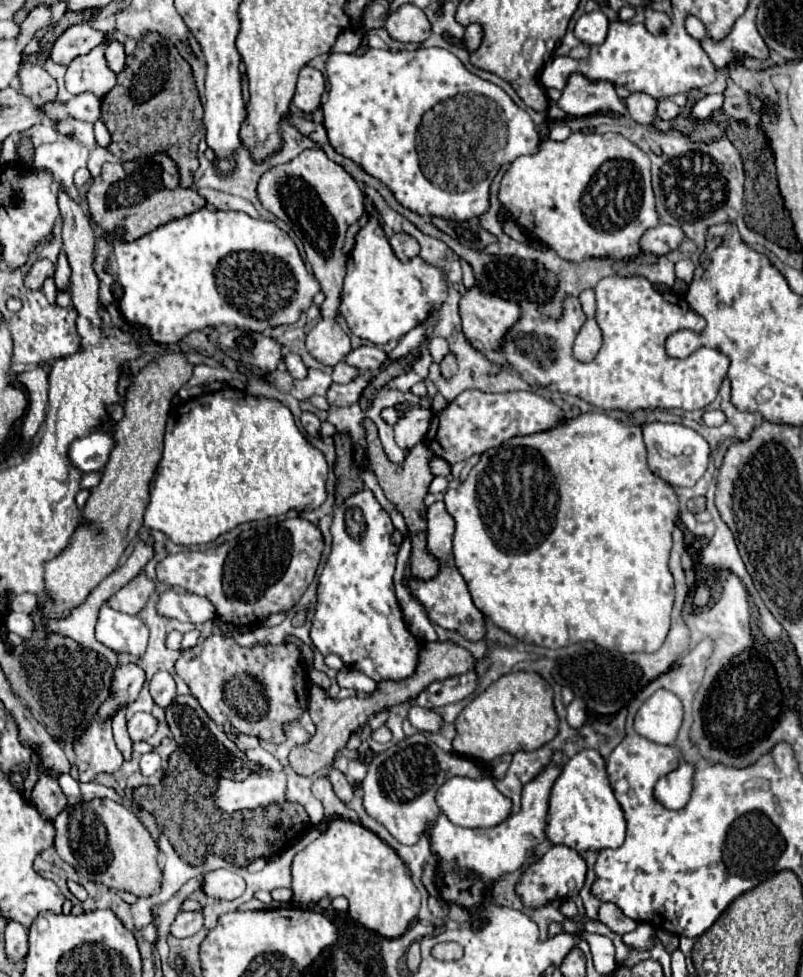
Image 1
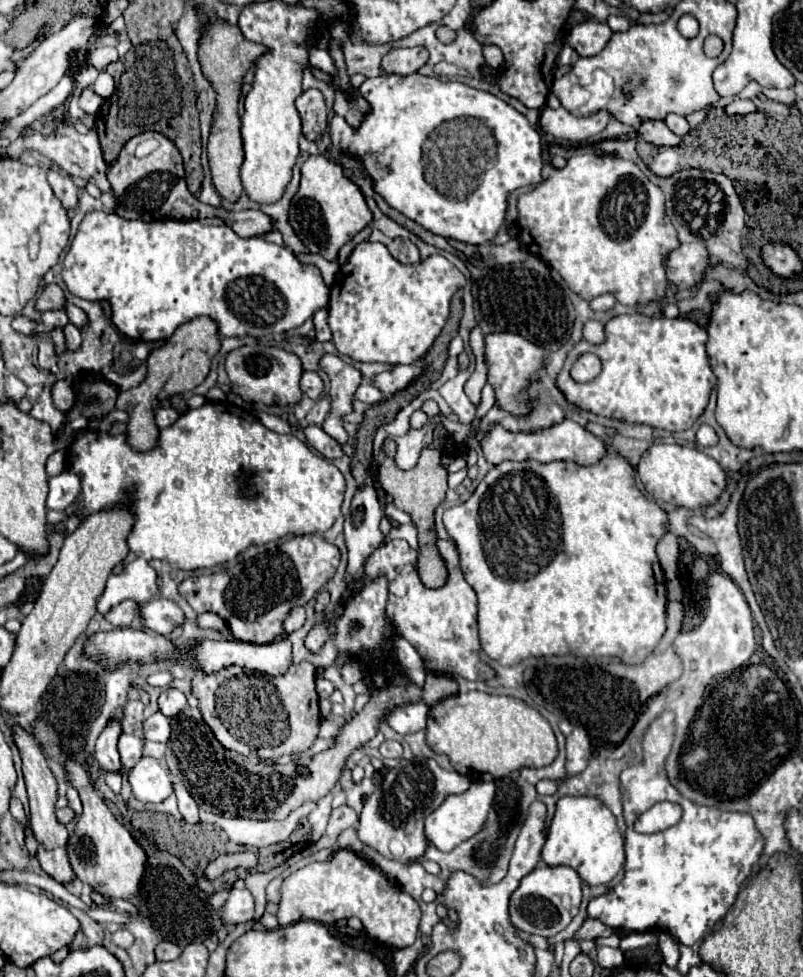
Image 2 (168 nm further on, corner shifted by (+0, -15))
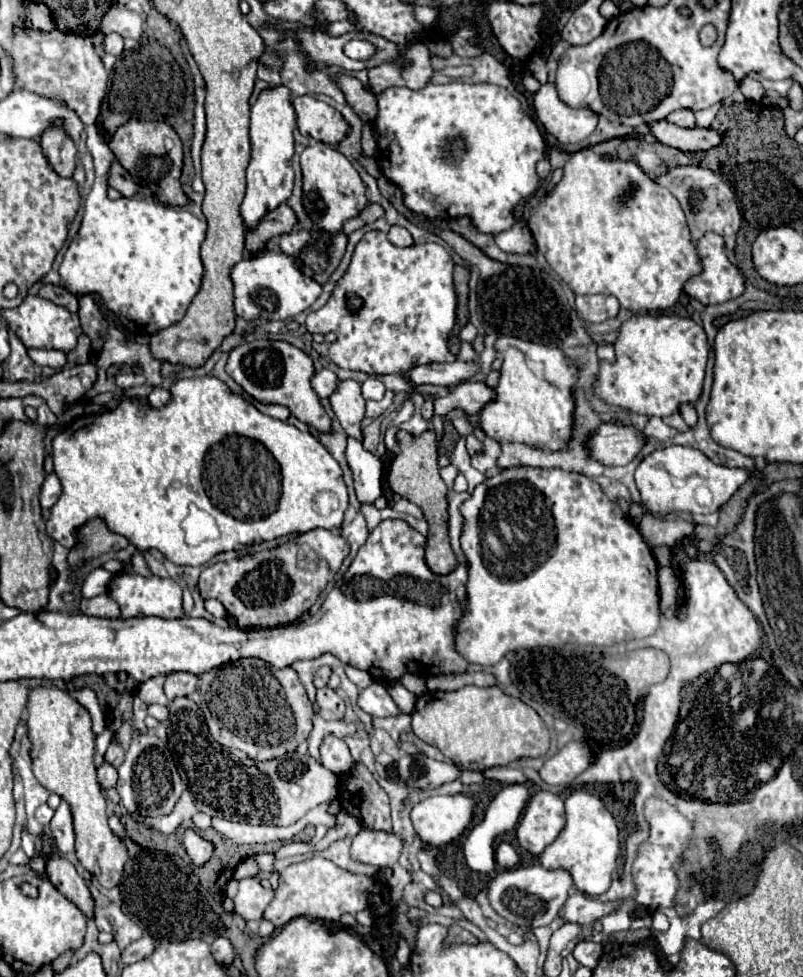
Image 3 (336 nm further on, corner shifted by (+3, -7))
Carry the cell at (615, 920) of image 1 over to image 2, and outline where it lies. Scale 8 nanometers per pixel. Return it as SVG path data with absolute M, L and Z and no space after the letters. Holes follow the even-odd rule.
M590 918L590 920L586 920L586 922L584 922L584 926L578 930L576 938L578 938L578 940L582 940L582 938L596 940L596 938L600 938L600 936L602 936L604 928L606 928L606 924L602 924L600 920L594 920L594 918Z

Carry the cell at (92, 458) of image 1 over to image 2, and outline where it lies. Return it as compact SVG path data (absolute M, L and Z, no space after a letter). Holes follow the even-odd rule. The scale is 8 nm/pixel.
M66 468L62 474L54 478L48 478L46 508L50 510L68 508L80 496L80 486L82 486L80 480L82 476L78 476L78 472L70 472L70 468Z

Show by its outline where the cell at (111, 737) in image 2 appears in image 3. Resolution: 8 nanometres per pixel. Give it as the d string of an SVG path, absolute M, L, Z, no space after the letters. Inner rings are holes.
M103 762L103 766L97 770L97 780L99 780L101 790L115 788L115 784L117 784L117 770L111 764Z

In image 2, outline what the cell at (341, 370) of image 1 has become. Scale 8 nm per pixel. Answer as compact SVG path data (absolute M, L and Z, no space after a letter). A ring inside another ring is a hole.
M362 380L362 384L354 392L354 398L360 402L366 402L366 404L376 404L382 398L382 392L372 382Z

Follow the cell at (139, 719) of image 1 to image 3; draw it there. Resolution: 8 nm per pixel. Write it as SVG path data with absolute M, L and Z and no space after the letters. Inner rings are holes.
M111 742L109 748L107 748L107 752L105 752L105 762L109 762L109 764L115 766L115 768L119 768L121 762L123 762L123 758L125 758L123 748L121 748L117 742Z

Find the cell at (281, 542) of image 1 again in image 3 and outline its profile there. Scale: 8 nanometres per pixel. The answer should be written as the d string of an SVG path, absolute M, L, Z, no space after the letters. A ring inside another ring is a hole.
M311 530L301 534L301 564L297 538L257 554L247 554L229 562L207 566L199 576L203 598L217 598L225 610L237 618L239 628L275 628L301 618L333 580L349 554L349 542L331 530Z

